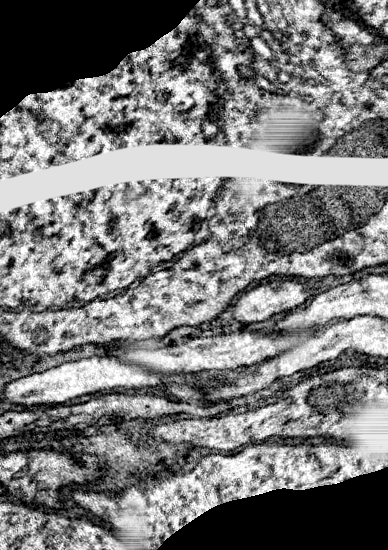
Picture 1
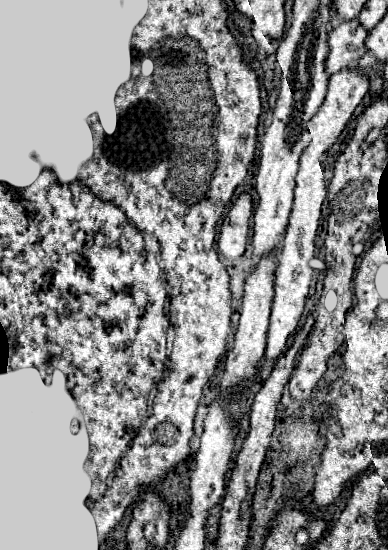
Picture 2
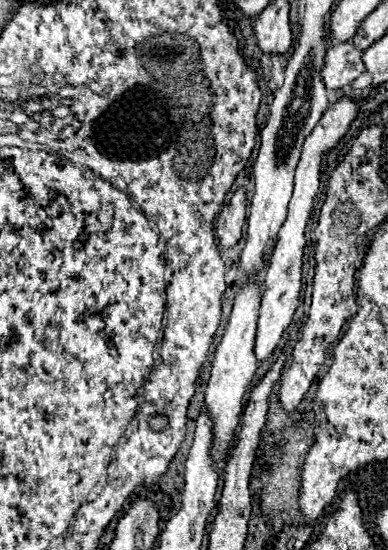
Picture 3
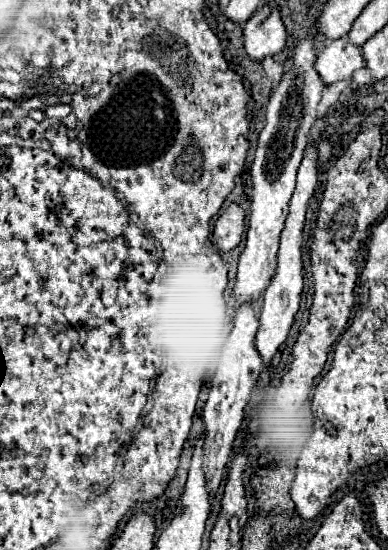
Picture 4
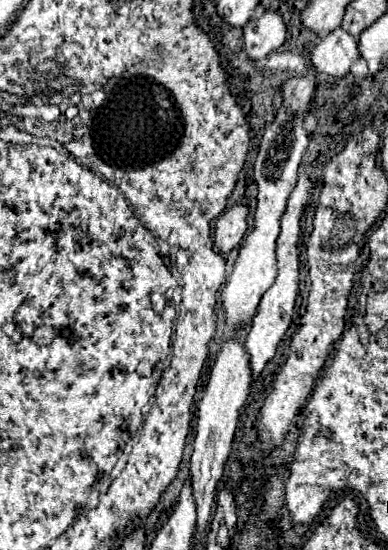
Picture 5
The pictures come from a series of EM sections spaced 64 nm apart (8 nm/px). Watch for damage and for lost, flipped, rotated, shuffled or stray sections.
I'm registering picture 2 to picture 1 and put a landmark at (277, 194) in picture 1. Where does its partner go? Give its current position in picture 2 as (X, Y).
(155, 169)

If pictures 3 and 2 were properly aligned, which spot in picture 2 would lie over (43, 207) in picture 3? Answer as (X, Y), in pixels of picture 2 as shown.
(41, 224)

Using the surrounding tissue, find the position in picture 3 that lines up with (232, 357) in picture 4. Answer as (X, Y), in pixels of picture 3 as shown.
(225, 362)

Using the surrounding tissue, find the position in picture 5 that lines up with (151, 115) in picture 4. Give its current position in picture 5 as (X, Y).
(151, 120)

